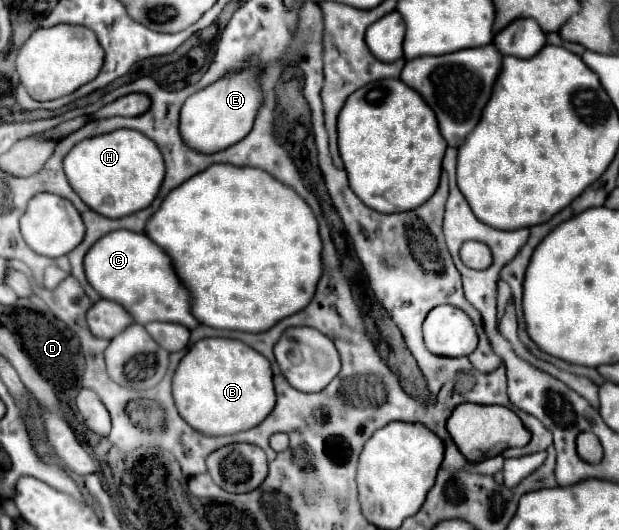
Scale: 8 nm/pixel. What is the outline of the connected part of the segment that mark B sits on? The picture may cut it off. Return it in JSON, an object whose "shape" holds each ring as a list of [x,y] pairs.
{"shape":[[[228,338],[198,340],[180,360],[172,380],[172,392],[180,416],[208,436],[250,430],[258,426],[276,404],[270,362],[248,344]]]}

